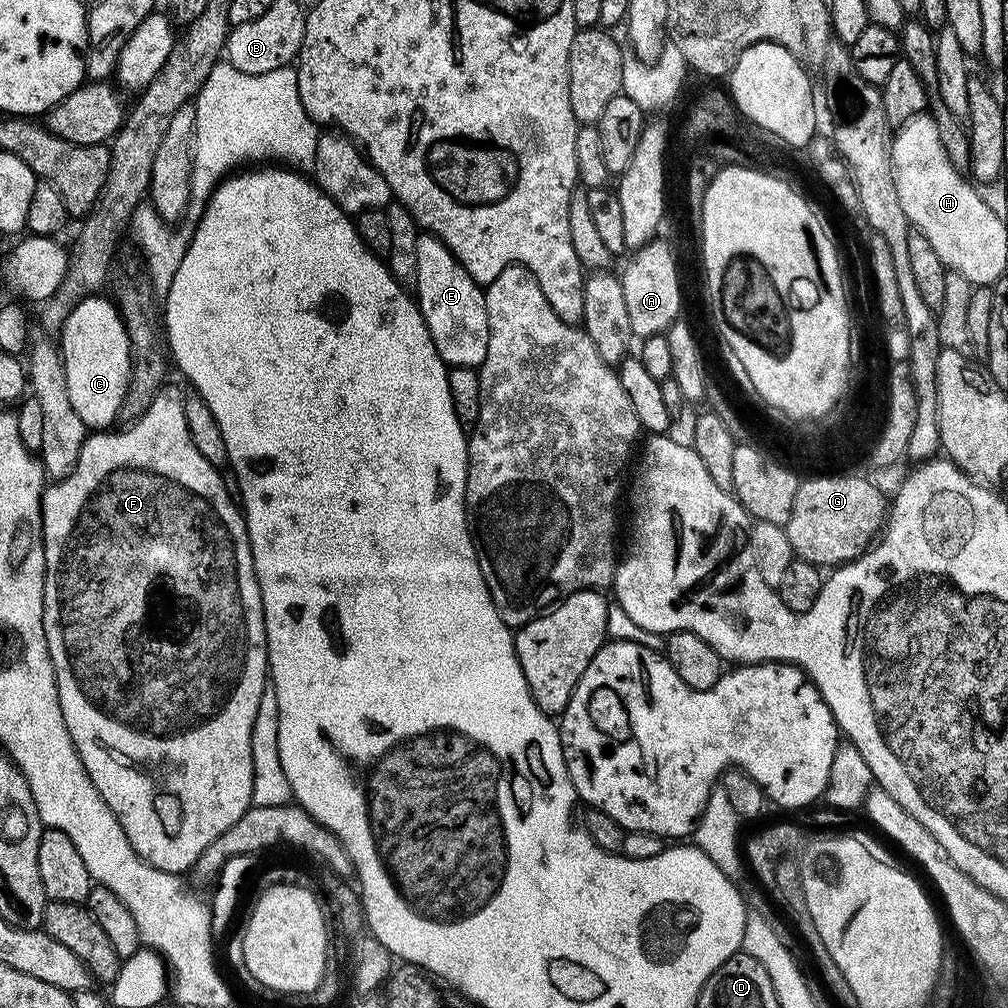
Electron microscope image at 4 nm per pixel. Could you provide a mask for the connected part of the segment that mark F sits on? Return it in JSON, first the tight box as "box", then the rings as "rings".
{"box":[40,386,270,874],"rings":[[[171,386],[161,389],[159,396],[154,398],[153,405],[150,406],[146,414],[140,420],[117,430],[100,430],[89,435],[82,446],[82,454],[74,466],[74,470],[64,480],[49,483],[44,489],[43,497],[40,501],[40,513],[44,523],[44,629],[46,630],[46,642],[50,650],[50,658],[54,666],[56,675],[56,685],[58,686],[58,702],[62,706],[62,718],[66,730],[70,730],[70,738],[82,758],[82,766],[86,766],[86,774],[90,774],[90,782],[98,786],[98,794],[110,806],[110,810],[118,818],[126,838],[134,846],[134,850],[147,864],[152,864],[163,872],[174,872],[184,874],[184,871],[191,869],[199,858],[196,848],[205,848],[217,840],[222,833],[252,804],[252,783],[254,782],[254,766],[252,765],[251,754],[251,730],[254,720],[258,715],[259,703],[262,699],[263,686],[270,680],[270,669],[268,667],[268,635],[264,629],[264,611],[262,610],[262,598],[260,597],[260,584],[256,581],[256,571],[252,561],[252,547],[248,541],[248,528],[244,524],[244,518],[237,501],[228,493],[228,488],[224,485],[221,473],[202,454],[198,454],[198,446],[190,438],[190,430],[186,426],[186,414],[184,413],[184,401],[182,392]]]}

